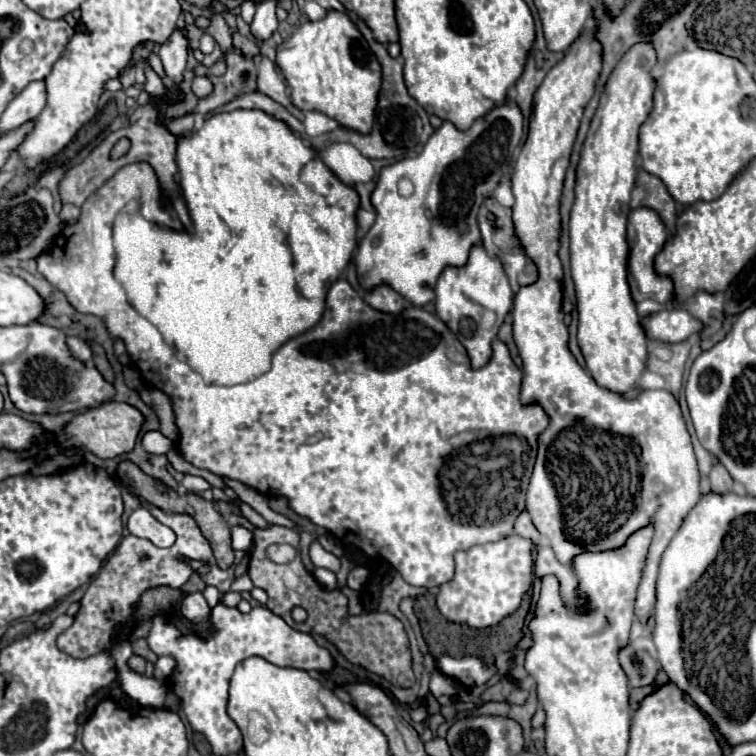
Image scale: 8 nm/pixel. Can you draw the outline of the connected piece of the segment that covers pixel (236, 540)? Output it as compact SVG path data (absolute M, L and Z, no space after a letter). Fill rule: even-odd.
M231 526L231 536L233 536L233 548L235 550L249 550L249 544L251 544L251 530L247 530L245 526Z

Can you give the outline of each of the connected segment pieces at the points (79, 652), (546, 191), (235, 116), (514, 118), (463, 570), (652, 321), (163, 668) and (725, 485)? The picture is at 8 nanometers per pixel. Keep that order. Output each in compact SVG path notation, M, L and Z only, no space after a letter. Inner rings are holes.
M155 510L153 514L161 524L169 526L177 534L175 544L171 548L157 548L149 540L137 536L125 536L117 546L117 550L107 560L107 564L101 568L99 576L89 584L89 590L83 594L73 626L67 628L57 638L59 650L67 652L73 658L87 658L111 650L115 642L127 640L129 634L133 632L133 612L143 592L157 586L179 588L193 574L193 568L187 564L187 558L195 558L195 556L203 556L203 560L213 558L211 546L205 542L197 522L189 514L167 514L161 510Z
M585 28L565 58L545 76L533 98L533 112L529 118L527 140L515 160L511 190L515 196L513 204L513 226L519 238L521 252L531 258L537 266L537 280L529 286L521 286L515 294L513 306L513 338L523 358L523 388L521 400L525 404L539 402L549 414L549 426L539 434L539 454L531 474L527 490L527 512L535 528L549 540L557 560L571 564L573 556L581 552L601 552L621 546L627 536L649 522L655 522L655 536L647 554L647 566L637 590L635 614L641 622L653 612L655 606L655 582L663 550L683 524L683 518L691 512L691 506L699 502L699 470L691 436L681 416L681 406L669 390L643 390L637 398L625 400L615 392L609 392L595 384L595 380L577 364L567 348L567 326L563 324L561 310L561 278L563 266L559 260L559 236L561 236L561 214L559 200L563 190L563 178L569 166L569 154L573 150L575 134L587 102L595 92L595 80L601 72L601 46L593 38L593 28Z
M233 110L233 112L211 116L197 134L181 136L177 140L177 166L181 172L179 180L187 200L189 216L195 226L195 234L159 228L139 216L135 202L127 204L127 208L117 216L113 226L113 242L117 252L115 278L125 284L129 302L135 306L135 310L143 314L147 320L151 320L161 330L167 342L173 342L177 356L185 360L191 368L195 368L207 384L235 386L235 384L251 382L271 368L271 356L279 346L283 346L283 342L307 332L311 326L319 322L325 308L325 294L329 286L341 278L341 274L349 266L351 256L357 248L355 216L359 208L359 196L353 188L339 182L339 178L335 178L335 174L327 170L327 166L317 156L317 152L305 146L301 138L295 136L295 132L283 120L271 118L271 114L263 114L263 110Z
M507 102L491 110L487 116L475 120L469 130L457 130L451 122L443 122L443 126L433 132L419 156L403 158L391 166L385 166L379 174L377 188L371 194L377 220L365 234L365 238L359 242L355 254L357 276L363 284L363 290L371 292L375 290L375 286L391 286L395 292L411 294L411 302L417 302L417 306L425 306L427 302L431 302L435 298L435 282L439 274L447 266L465 266L471 248L481 244L481 230L477 222L479 208L487 198L493 198L493 182L499 178L499 174L501 178L507 174L513 160L513 152L521 142L521 136L523 116L515 104ZM401 178L409 178L415 186L413 194L407 198L403 198L397 188L397 182Z
M511 534L495 544L481 544L481 546L473 546L465 552L457 552L455 554L455 576L451 582L445 582L439 588L437 594L437 608L441 610L441 614L453 622L465 622L473 628L487 628L493 626L497 622L501 622L505 616L509 616L511 612L515 612L521 604L523 594L531 588L533 582L533 542L519 538L517 534Z
M673 306L661 312L655 312L649 318L643 318L641 324L647 332L647 338L663 340L669 344L683 342L691 334L699 334L705 328L705 324L699 318L691 316L687 310L673 308Z
M161 656L157 662L155 662L155 678L157 680L165 680L169 678L169 674L175 670L175 658L171 656Z
M723 464L713 466L713 470L709 474L709 480L711 480L711 490L715 490L715 494L733 492L733 478L729 476L729 472L725 470Z

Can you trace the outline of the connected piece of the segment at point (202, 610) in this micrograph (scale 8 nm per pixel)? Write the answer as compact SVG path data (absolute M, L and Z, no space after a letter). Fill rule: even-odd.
M195 592L195 594L189 594L183 598L181 602L181 614L185 616L185 620L193 622L193 624L199 624L203 620L209 618L211 614L211 608L207 604L207 600L203 598L201 592Z

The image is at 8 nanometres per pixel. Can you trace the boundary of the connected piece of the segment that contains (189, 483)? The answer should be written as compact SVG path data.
M185 476L183 478L183 482L181 482L189 492L203 492L203 490L207 490L209 488L209 484L203 480L203 478L199 478L199 476Z

